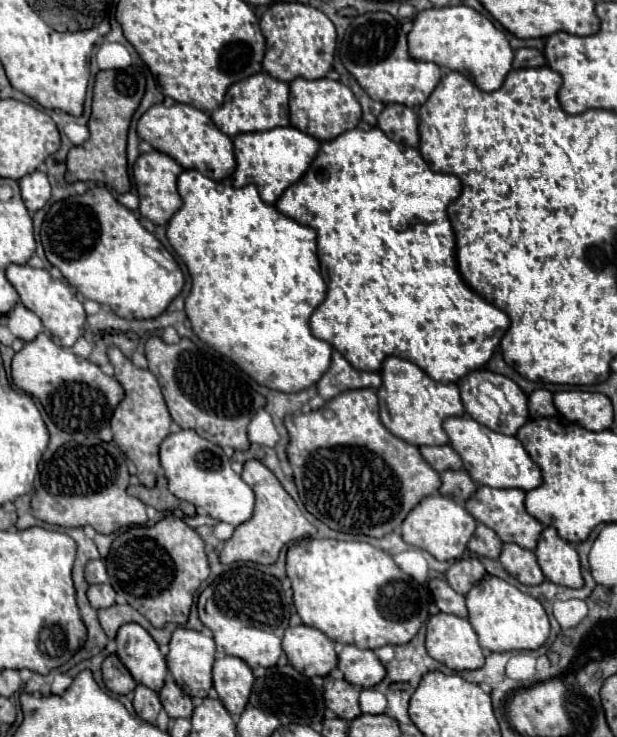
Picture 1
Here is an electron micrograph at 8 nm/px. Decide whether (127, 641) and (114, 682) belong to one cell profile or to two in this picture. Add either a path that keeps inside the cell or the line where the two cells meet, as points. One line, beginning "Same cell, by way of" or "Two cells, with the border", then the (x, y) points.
Two cells, with the border (113, 652), (118, 654), (120, 661), (128, 668), (137, 684)

